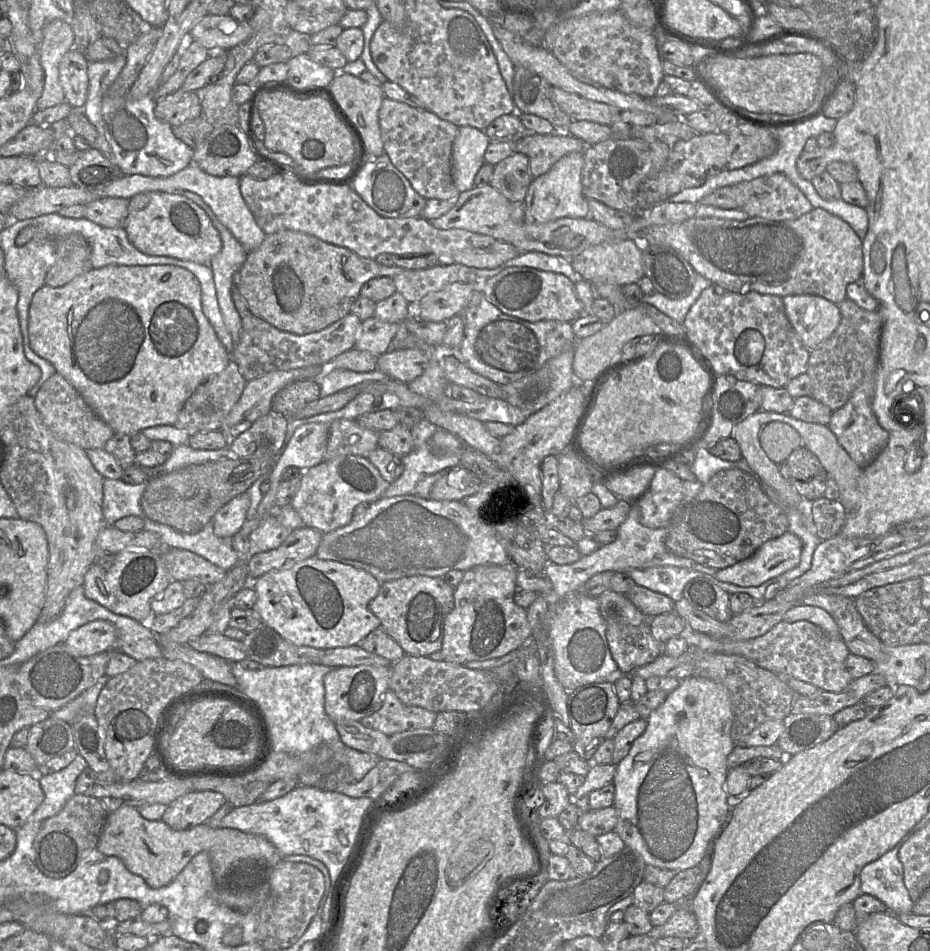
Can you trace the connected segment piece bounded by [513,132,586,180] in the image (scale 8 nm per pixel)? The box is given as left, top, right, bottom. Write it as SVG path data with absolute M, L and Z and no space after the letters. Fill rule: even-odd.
M565 132L551 135L528 134L514 145L515 152L526 155L532 180L547 173L562 157L584 152L586 144Z

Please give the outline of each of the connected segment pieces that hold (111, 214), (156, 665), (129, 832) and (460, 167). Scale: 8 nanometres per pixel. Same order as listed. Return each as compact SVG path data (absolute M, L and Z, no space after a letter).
M105 197L86 204L85 218L107 228L119 227L124 223L129 199Z
M165 657L138 661L126 672L109 678L99 694L95 714L99 725L105 731L107 760L120 779L130 781L139 778L144 773L145 762L153 753L154 732L163 707L176 695L198 687L204 678L201 671L193 665Z
M127 804L109 814L97 848L105 855L120 858L130 871L142 876L153 888L170 884L195 855L207 851L219 894L225 889L251 884L255 880L254 872L268 872L283 860L277 848L263 836L233 828L213 828L207 823L176 830L162 819L144 818L138 808Z
M462 126L452 147L452 180L458 192L471 190L474 177L484 164L484 153L490 143L484 131Z

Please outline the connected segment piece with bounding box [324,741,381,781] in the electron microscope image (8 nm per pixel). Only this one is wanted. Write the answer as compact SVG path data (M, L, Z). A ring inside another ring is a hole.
M342 741L324 744L332 745L331 748L338 761L338 768L341 765L347 765L351 770L352 778L355 781L360 781L381 759L377 754L357 751L344 744Z

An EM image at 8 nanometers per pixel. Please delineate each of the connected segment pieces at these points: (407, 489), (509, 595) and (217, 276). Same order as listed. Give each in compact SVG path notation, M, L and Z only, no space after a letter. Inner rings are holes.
M414 440L413 450L402 457L404 466L403 472L398 479L390 483L383 497L393 497L413 493L417 483L426 475L438 473L444 470L449 470L460 464L460 455L452 456L436 456L430 449L429 444L423 443L418 448L417 442Z
M512 562L505 565L484 565L473 567L463 574L463 579L454 588L454 607L444 620L444 634L441 647L444 661L464 665L467 662L502 657L525 645L532 636L527 619L527 610L514 602L517 590L518 568Z
M209 206L207 208L212 213L209 218L219 232L222 242L221 250L211 259L209 266L213 271L219 308L235 346L240 339L242 318L232 298L233 278L241 269L249 252L221 224L211 208Z

